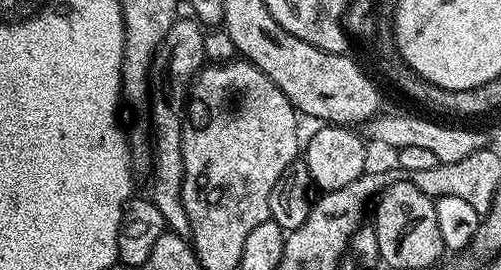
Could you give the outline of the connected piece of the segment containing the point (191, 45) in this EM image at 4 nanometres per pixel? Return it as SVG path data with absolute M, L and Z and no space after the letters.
M194 18L176 19L162 44L153 57L153 99L149 104L149 124L153 129L153 173L155 181L149 198L161 210L168 229L179 236L190 237L191 227L183 205L183 179L185 178L185 154L183 153L183 126L187 115L187 106L191 86L195 77L204 67L203 41L205 28Z

